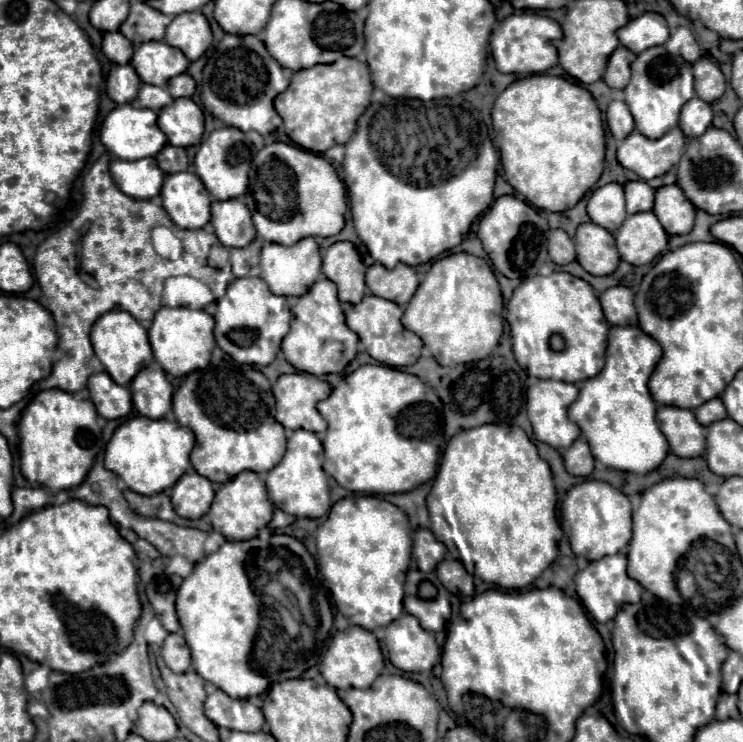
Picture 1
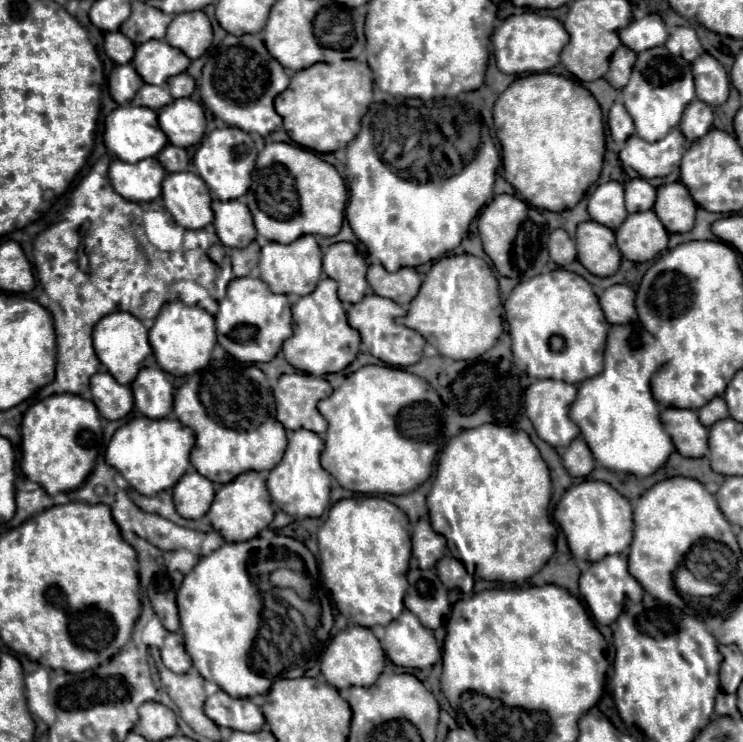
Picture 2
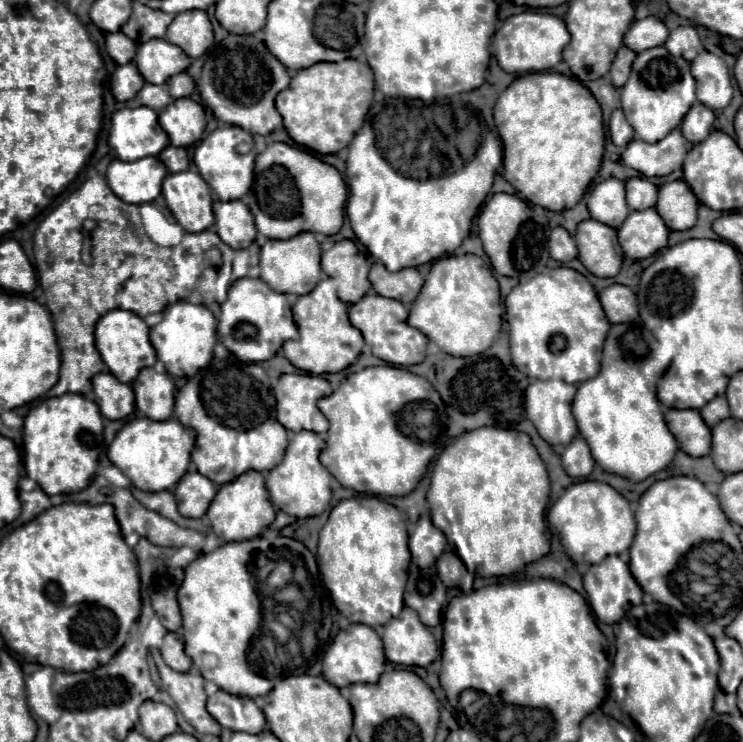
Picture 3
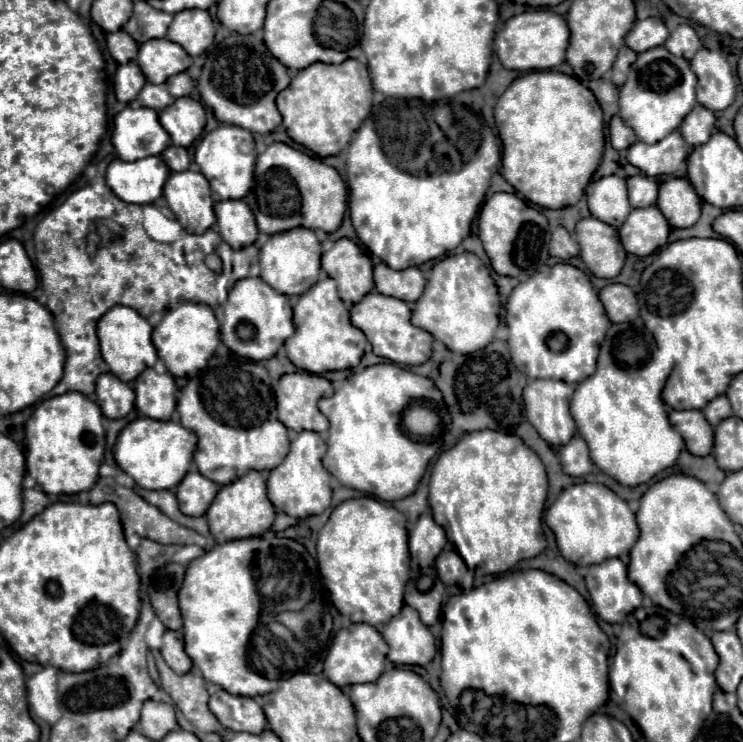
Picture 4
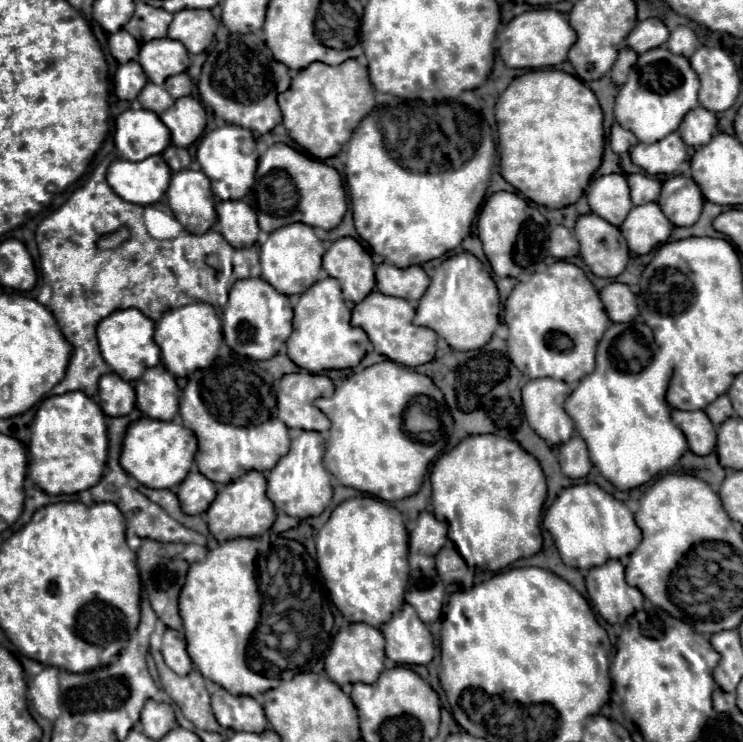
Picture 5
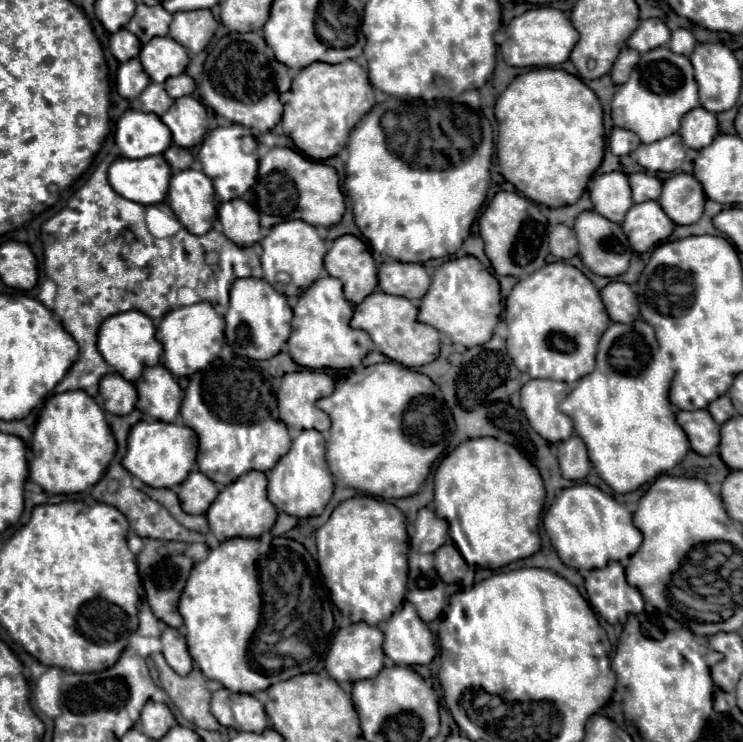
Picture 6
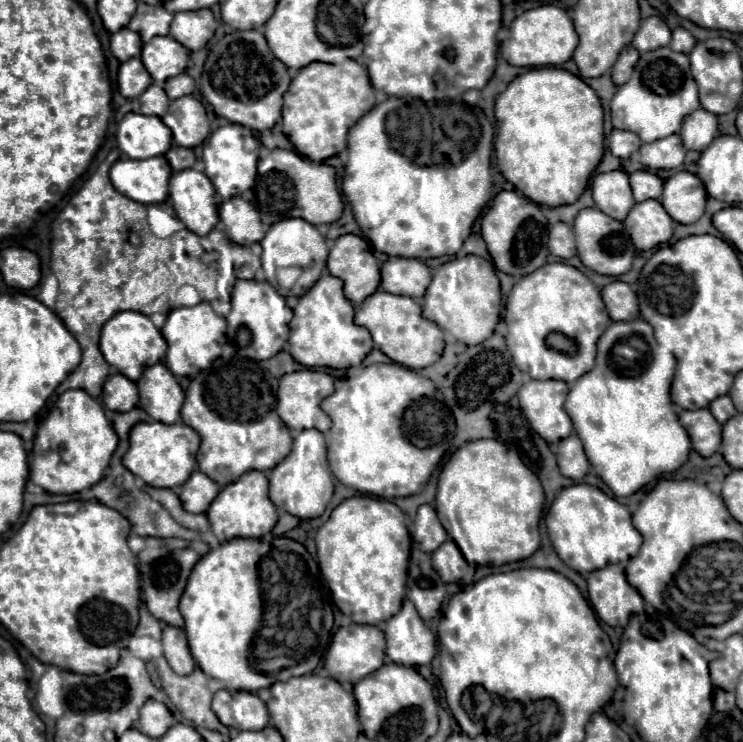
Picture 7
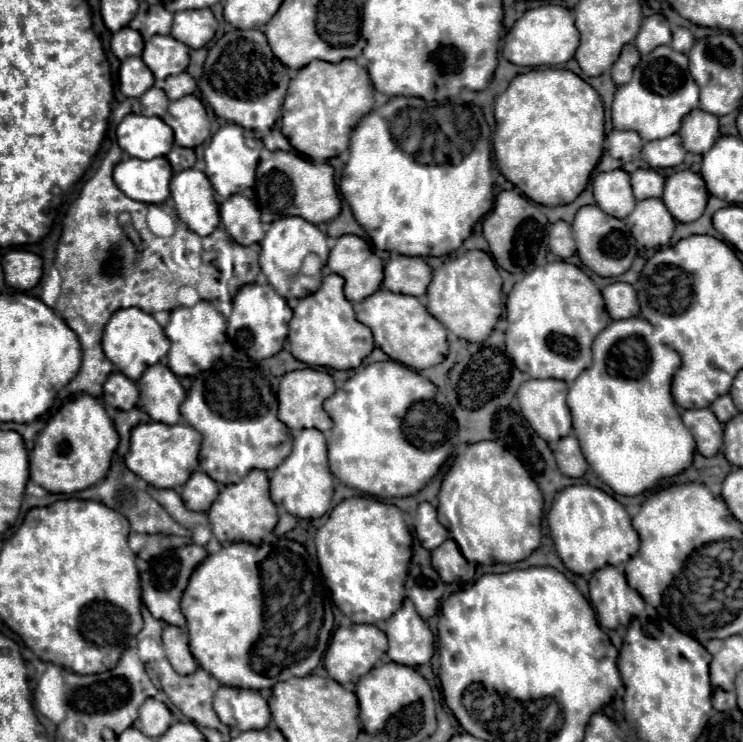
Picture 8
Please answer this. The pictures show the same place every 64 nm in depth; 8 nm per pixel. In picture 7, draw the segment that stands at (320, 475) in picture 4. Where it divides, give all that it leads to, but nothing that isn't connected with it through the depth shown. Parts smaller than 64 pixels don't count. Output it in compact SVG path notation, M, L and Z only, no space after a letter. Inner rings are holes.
M302 430L292 444L292 452L270 472L270 500L276 508L285 510L296 518L318 518L334 492L332 472L326 460L324 436L318 430Z

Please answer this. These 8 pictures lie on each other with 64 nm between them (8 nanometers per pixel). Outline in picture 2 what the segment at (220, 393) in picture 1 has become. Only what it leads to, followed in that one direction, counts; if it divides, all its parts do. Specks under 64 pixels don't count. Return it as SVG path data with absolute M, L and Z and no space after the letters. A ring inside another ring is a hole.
M234 364L210 366L188 376L188 380L174 394L173 412L184 426L192 428L196 434L196 446L192 448L190 456L194 468L216 484L226 484L248 470L272 470L284 456L284 426L272 416L272 410L268 408L268 400L264 400L262 390L252 380L248 380L240 368L234 368Z

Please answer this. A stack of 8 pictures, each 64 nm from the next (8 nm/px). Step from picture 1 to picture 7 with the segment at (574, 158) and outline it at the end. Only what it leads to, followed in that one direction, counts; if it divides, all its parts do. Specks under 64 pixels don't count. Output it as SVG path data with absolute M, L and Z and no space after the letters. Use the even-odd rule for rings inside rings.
M560 67L531 68L516 76L508 88L496 98L496 162L502 176L512 182L526 198L544 206L574 204L586 190L590 174L604 154L604 130L602 130L602 106L596 92L584 84L578 76Z

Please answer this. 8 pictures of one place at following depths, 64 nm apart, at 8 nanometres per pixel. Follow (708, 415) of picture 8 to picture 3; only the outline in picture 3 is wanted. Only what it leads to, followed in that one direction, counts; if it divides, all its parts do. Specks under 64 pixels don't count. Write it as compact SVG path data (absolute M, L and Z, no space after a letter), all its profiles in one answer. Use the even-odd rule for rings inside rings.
M666 410L668 430L688 456L706 456L710 452L710 428L698 410Z

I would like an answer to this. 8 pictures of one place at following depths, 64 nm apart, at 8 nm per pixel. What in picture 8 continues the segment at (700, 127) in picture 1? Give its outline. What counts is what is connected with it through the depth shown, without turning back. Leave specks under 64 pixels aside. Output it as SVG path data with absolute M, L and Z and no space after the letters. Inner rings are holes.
M700 108L692 110L688 116L684 116L684 124L678 134L684 140L684 148L688 152L704 154L720 136L718 118Z

